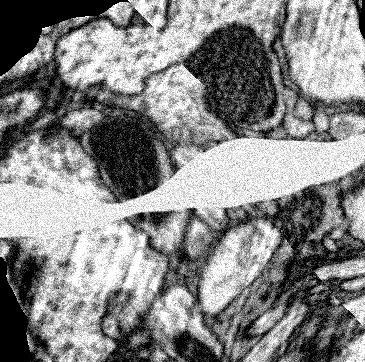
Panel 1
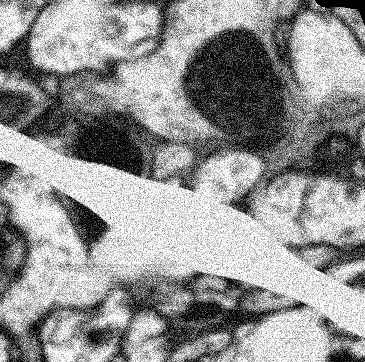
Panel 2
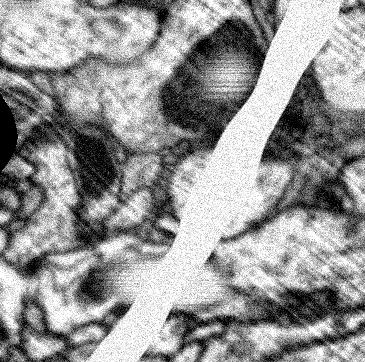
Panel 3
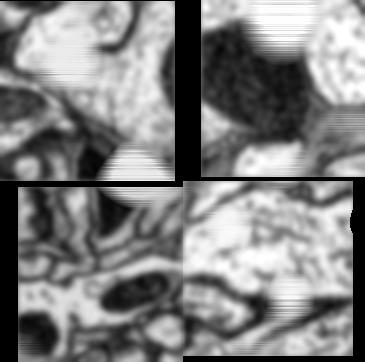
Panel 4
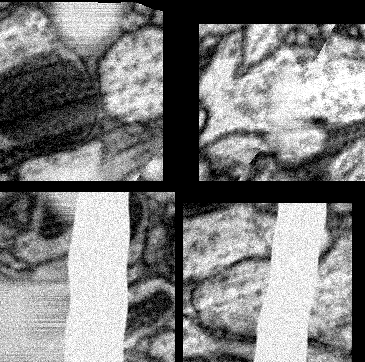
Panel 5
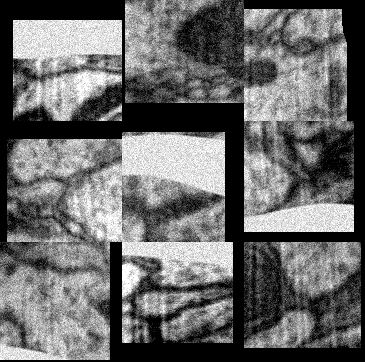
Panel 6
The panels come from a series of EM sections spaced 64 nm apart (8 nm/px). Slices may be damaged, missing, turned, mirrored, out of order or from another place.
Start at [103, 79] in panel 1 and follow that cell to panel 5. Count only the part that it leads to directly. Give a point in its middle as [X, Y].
[199, 249]

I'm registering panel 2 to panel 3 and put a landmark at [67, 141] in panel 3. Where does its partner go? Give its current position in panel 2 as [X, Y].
[66, 145]

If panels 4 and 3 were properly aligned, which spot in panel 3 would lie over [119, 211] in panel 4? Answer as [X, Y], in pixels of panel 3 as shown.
[96, 187]

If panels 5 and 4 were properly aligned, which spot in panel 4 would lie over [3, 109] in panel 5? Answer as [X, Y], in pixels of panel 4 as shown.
[215, 78]

